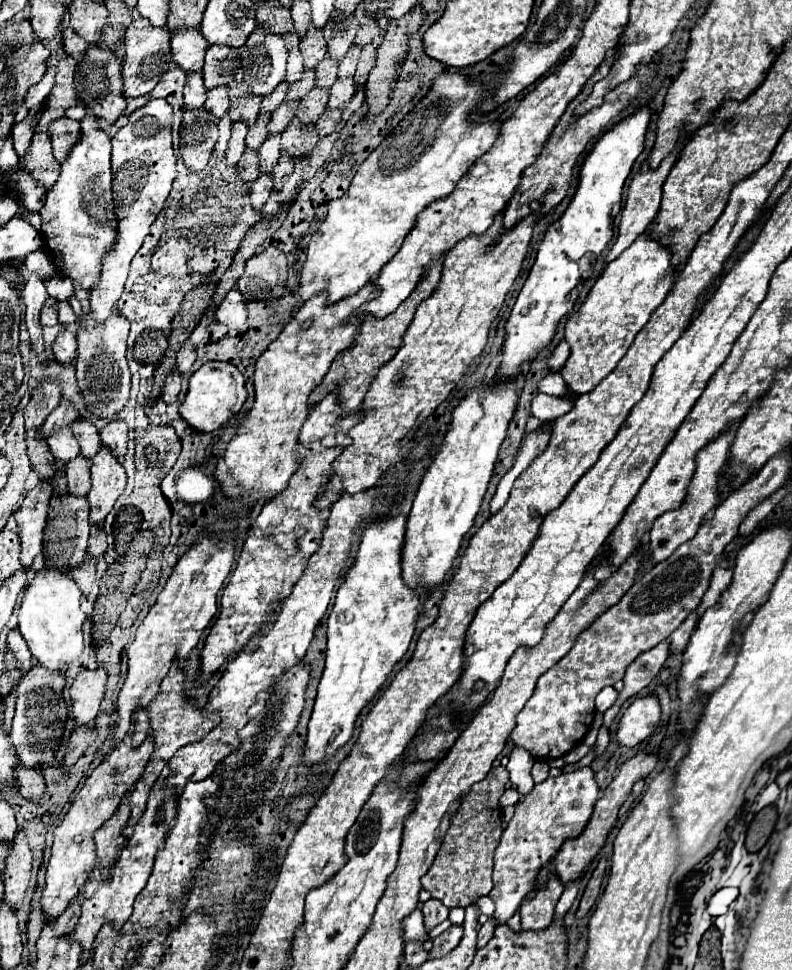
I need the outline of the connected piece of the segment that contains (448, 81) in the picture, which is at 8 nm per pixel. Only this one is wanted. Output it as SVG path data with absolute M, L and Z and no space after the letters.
M444 73L436 79L432 91L414 107L412 113L382 141L382 145L370 153L354 175L350 189L344 197L330 203L330 211L320 229L312 235L308 245L308 257L300 273L300 287L296 291L298 305L304 305L312 295L326 291L328 303L338 303L342 297L358 293L372 281L374 275L398 253L402 241L412 231L416 215L426 209L432 201L438 201L452 193L460 177L470 165L482 157L498 137L500 121L470 121L474 107L482 101L482 81L470 81L460 73Z

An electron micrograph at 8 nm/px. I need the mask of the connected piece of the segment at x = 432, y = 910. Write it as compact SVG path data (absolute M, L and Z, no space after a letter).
M430 899L424 903L422 907L422 913L424 913L424 927L426 927L426 935L442 921L448 919L450 909L443 903L440 903L438 899Z

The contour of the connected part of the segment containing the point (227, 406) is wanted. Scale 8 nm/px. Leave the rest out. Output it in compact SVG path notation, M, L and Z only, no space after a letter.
M208 361L198 371L192 373L188 381L188 393L180 403L178 411L194 429L210 433L222 427L232 415L236 415L242 409L244 401L246 401L246 387L238 367L222 361Z

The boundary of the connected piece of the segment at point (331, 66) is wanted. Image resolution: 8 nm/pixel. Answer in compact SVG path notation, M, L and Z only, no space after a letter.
M324 57L316 65L316 85L318 87L332 87L332 83L338 79L338 61L332 57Z

